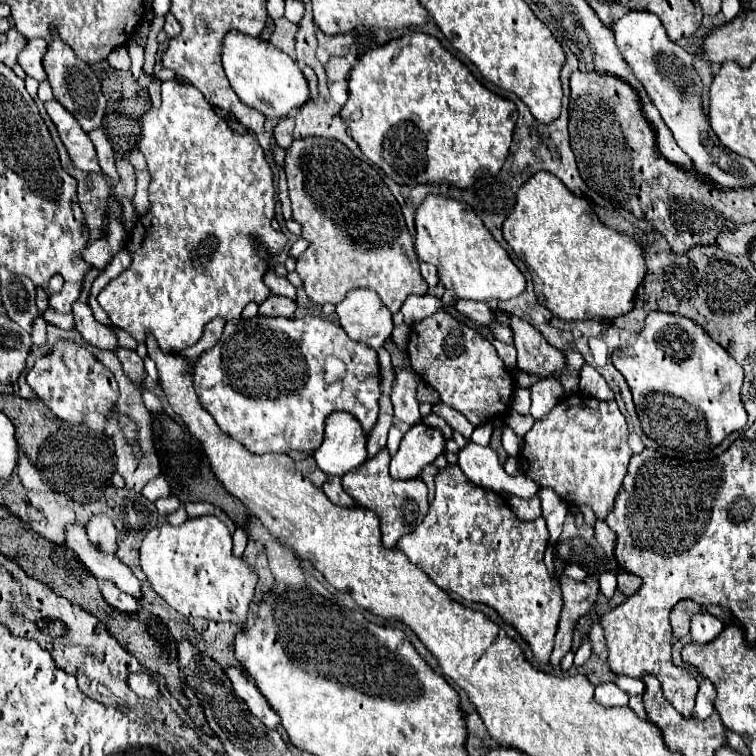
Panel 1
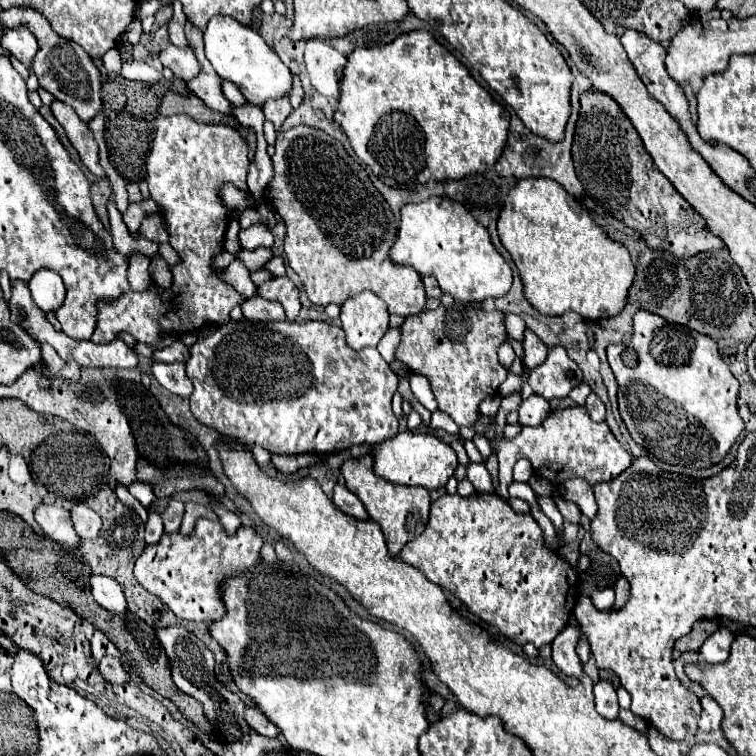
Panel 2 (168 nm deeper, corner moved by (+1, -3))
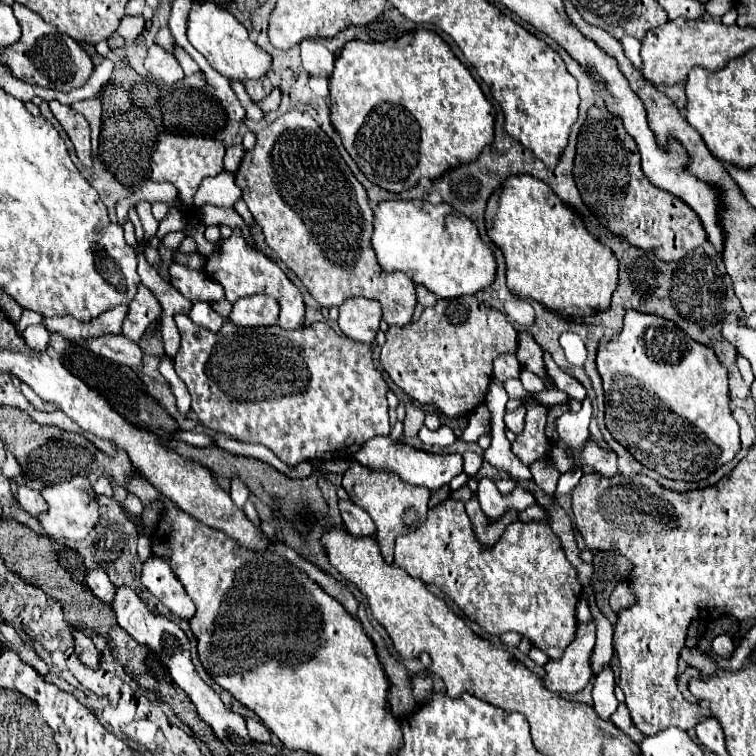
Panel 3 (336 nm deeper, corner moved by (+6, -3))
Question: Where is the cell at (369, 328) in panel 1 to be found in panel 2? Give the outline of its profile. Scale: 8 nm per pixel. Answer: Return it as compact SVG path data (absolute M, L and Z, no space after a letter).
M362 291L346 299L340 307L340 319L346 343L356 351L376 347L388 329L386 305L372 291Z

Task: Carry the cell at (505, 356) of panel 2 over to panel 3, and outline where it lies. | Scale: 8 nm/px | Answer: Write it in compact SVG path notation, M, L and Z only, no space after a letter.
M499 355L493 363L493 375L497 381L505 383L509 377L515 377L519 379L521 375L521 365L517 361L515 355Z

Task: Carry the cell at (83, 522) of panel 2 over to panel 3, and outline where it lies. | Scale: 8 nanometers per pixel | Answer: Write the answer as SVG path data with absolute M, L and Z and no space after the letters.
M71 477L61 483L53 483L41 489L41 497L47 503L47 513L41 513L39 525L43 533L51 539L73 539L81 541L85 539L93 527L99 521L99 509L97 509L97 495L93 491L93 485L89 483L87 477Z

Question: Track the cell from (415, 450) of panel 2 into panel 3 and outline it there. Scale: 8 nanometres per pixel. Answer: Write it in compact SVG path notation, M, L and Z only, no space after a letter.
M377 437L377 439L369 439L369 443L365 443L365 447L361 447L361 451L357 451L355 459L369 467L369 469L385 469L385 471L397 471L397 475L401 475L401 479L405 479L407 483L413 485L423 485L431 491L437 491L443 485L449 485L451 479L455 475L459 475L463 471L463 457L459 453L451 453L451 455L433 455L433 453L425 453L419 449L413 449L409 445L401 445L391 437Z

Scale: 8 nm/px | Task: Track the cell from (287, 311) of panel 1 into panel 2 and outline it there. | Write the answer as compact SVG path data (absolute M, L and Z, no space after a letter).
M252 297L242 303L244 317L250 321L284 321L286 313L278 301L266 301L262 297Z

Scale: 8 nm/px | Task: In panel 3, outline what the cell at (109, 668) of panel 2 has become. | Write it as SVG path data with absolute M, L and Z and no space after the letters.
M75 629L73 633L73 643L75 643L75 653L79 655L79 659L87 665L97 669L99 667L99 649L93 645L93 641L79 629Z

